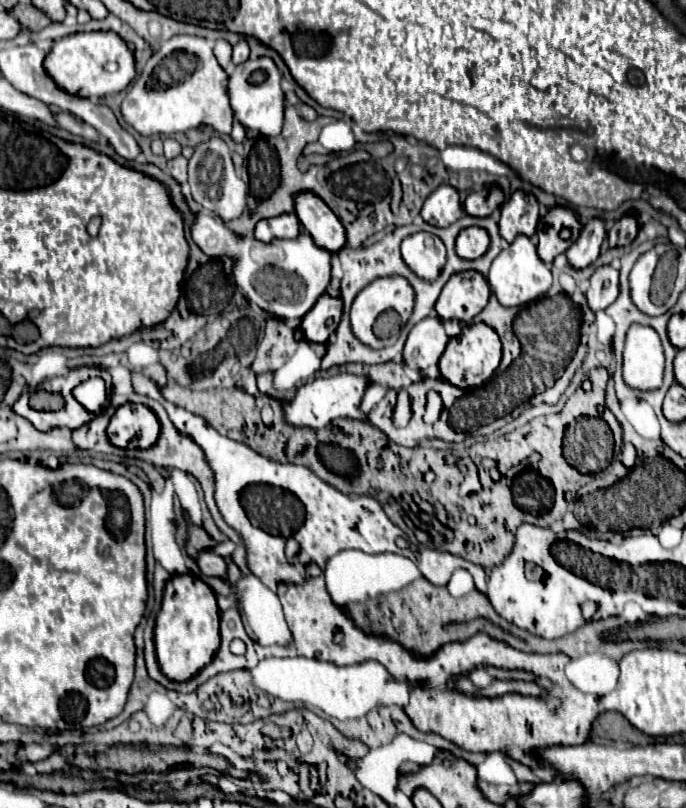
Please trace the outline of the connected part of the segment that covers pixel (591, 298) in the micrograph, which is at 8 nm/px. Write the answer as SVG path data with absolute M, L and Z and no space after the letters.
M612 265L596 267L590 277L590 287L586 291L588 307L592 311L606 309L618 297L618 271Z

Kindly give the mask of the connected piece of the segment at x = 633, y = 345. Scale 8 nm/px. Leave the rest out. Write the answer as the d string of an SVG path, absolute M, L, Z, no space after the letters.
M632 323L624 347L624 381L634 389L658 389L664 373L664 351L650 325Z

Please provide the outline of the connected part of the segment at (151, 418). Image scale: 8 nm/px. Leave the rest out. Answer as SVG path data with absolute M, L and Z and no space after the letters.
M124 403L112 415L106 435L122 449L148 449L156 443L160 425L156 415L138 403Z

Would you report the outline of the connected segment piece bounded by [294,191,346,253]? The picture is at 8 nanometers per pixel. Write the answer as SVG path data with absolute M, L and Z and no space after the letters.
M300 191L294 195L294 213L306 231L314 237L316 245L328 249L330 253L336 253L346 245L342 223L312 191Z

